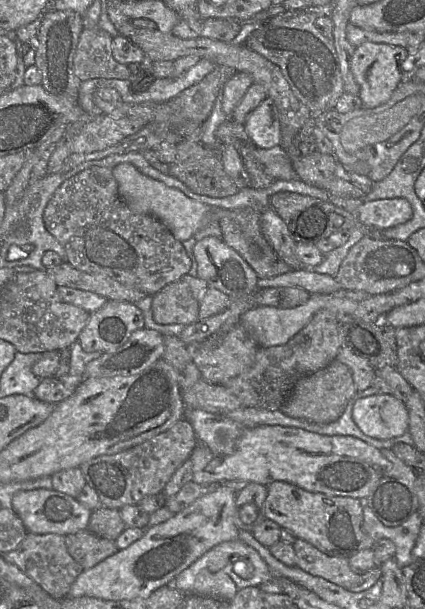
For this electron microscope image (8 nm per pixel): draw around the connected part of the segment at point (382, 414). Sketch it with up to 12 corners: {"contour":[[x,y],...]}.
{"contour":[[391,394],[356,399],[352,418],[378,440],[408,431],[405,403]]}

